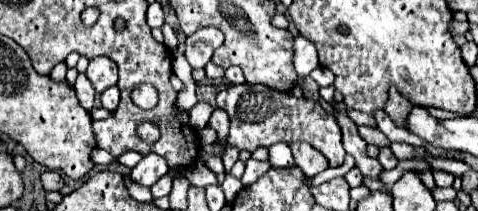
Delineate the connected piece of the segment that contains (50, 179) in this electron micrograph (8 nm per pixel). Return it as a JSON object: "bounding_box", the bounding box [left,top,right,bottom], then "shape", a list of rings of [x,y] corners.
{"bounding_box":[41,170,65,190],"shape":[[[47,170],[41,174],[41,182],[43,182],[43,188],[45,190],[61,190],[65,186],[63,178],[59,172],[53,172],[53,170]]]}

